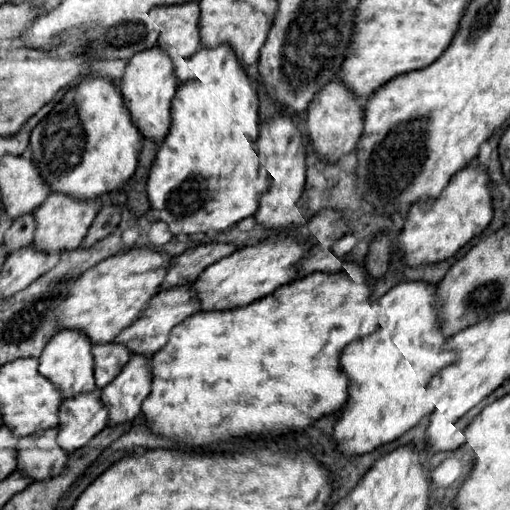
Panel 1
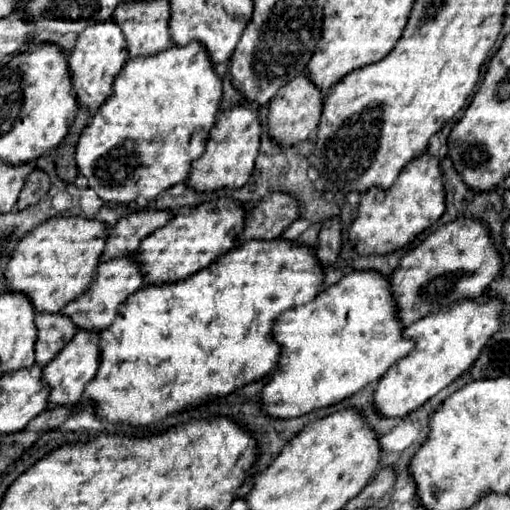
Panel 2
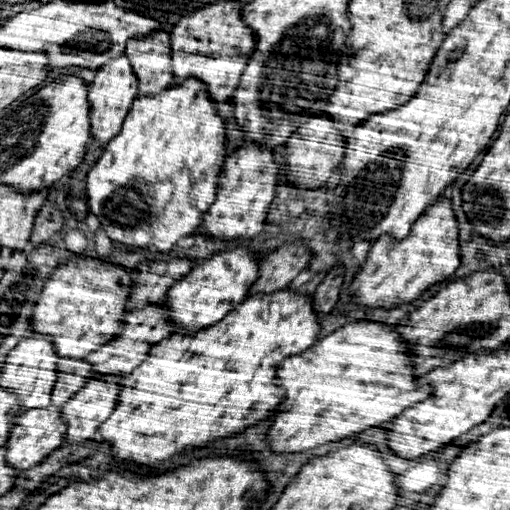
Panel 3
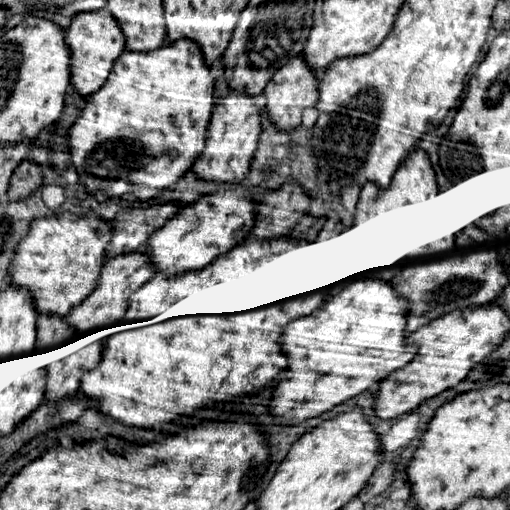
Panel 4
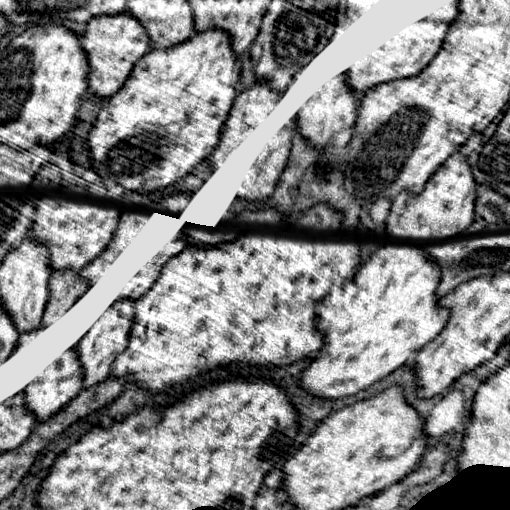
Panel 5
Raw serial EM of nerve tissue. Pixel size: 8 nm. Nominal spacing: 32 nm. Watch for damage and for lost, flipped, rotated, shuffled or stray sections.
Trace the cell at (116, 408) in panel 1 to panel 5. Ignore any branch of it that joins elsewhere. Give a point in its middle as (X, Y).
(108, 336)

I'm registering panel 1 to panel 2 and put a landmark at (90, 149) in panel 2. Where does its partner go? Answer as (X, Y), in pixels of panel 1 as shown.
(163, 181)

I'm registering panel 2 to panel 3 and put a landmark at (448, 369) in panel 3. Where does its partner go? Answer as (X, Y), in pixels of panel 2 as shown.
(434, 315)

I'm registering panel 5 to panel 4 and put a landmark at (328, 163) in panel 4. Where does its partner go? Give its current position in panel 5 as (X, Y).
(356, 186)

